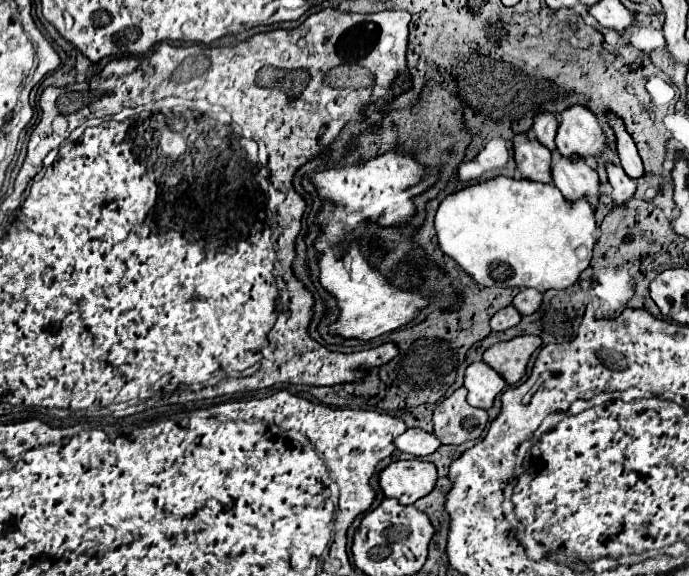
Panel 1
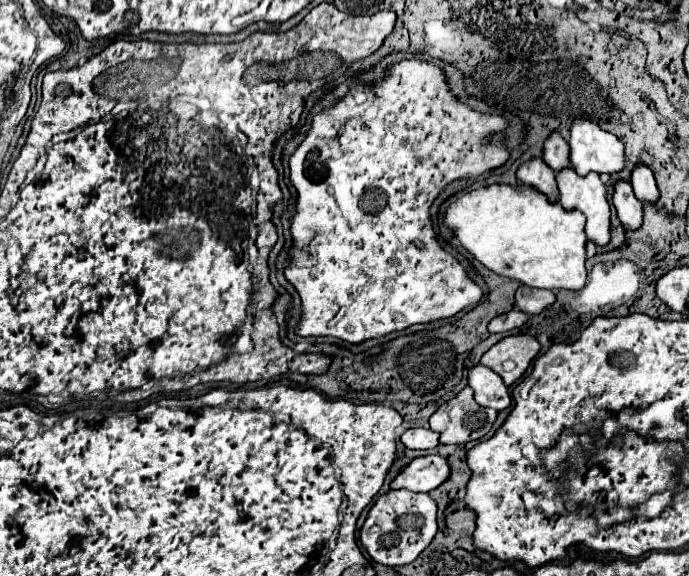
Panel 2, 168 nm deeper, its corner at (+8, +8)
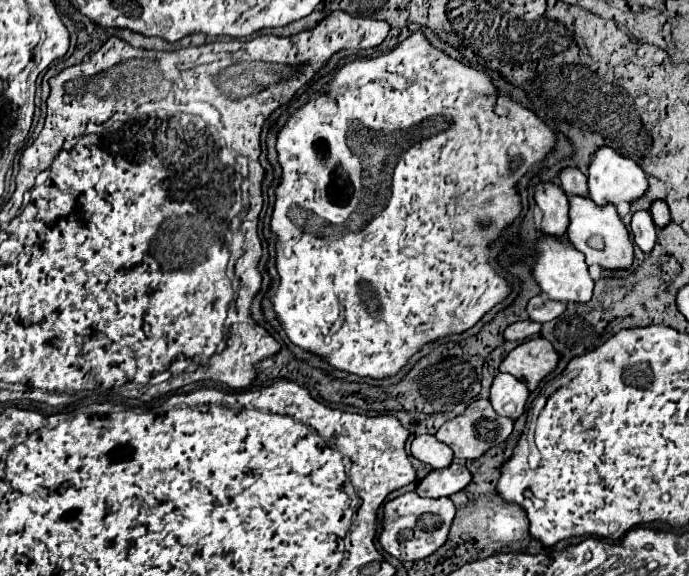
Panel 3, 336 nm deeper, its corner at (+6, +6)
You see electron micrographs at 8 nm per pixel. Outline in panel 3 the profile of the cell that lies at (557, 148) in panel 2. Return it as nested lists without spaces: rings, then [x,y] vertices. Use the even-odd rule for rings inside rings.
[[[570,166],[570,168],[562,168],[560,170],[560,182],[562,182],[562,190],[572,196],[572,194],[588,194],[588,188],[586,188],[586,176],[580,168],[576,166]]]

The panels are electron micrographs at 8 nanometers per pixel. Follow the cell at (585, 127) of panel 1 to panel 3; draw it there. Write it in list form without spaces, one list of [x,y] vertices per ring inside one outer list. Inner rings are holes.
[[[608,146],[596,148],[588,166],[588,194],[596,204],[632,202],[646,188],[646,174],[634,160]]]

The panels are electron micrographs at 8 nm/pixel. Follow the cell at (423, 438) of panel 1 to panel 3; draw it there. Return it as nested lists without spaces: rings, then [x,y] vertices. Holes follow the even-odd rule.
[[[430,434],[416,436],[412,440],[412,454],[420,462],[424,462],[424,464],[428,464],[432,468],[444,468],[454,458],[454,454],[450,452],[450,448],[446,444],[442,444],[440,440],[436,440],[434,436],[430,436]]]

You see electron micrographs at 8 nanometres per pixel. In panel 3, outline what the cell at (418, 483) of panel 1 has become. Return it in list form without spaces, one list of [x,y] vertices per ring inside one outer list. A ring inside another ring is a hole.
[[[452,462],[446,468],[440,470],[430,470],[416,486],[416,494],[420,496],[430,496],[430,498],[440,498],[440,496],[450,496],[462,488],[466,488],[466,484],[470,484],[472,476],[470,472]]]

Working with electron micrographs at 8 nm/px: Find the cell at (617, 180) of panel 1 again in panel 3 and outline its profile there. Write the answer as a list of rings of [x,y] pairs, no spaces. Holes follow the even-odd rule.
[[[638,210],[632,214],[632,222],[630,222],[630,232],[634,238],[634,244],[648,254],[656,242],[656,226],[652,222],[652,216],[648,210]]]

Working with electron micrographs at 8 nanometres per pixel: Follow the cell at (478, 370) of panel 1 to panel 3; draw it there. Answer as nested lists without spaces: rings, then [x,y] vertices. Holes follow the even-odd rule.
[[[496,374],[490,386],[490,402],[496,414],[502,414],[506,418],[516,420],[526,406],[528,400],[528,388],[510,374]]]

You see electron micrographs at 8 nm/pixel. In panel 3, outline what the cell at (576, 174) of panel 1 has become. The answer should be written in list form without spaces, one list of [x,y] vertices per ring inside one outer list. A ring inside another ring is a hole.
[[[570,196],[570,226],[568,226],[568,238],[574,242],[574,246],[584,252],[586,264],[600,264],[602,268],[614,270],[614,268],[628,268],[634,258],[634,246],[630,240],[628,228],[622,224],[616,208],[612,204],[598,206],[590,196]],[[590,238],[602,238],[604,246],[602,248],[592,248],[588,242]]]

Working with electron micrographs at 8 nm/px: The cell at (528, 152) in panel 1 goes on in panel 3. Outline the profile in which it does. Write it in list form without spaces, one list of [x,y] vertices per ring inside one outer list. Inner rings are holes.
[[[538,182],[534,186],[534,200],[544,212],[542,230],[552,236],[566,236],[568,228],[568,196],[552,182]]]

